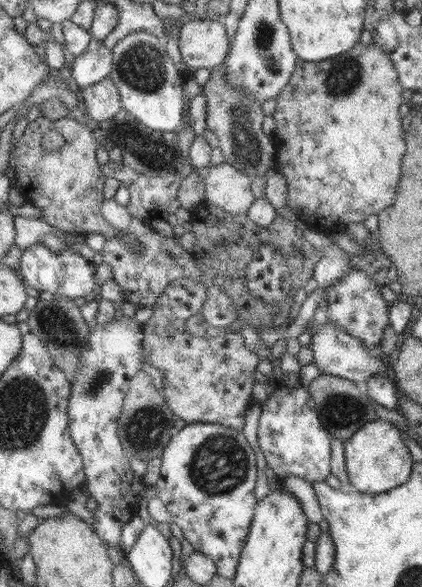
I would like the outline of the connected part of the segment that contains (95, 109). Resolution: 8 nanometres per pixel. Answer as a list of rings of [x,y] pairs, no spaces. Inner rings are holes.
[[[108,78],[81,90],[83,92],[83,108],[86,108],[91,119],[96,122],[113,119],[123,109],[119,89]]]

